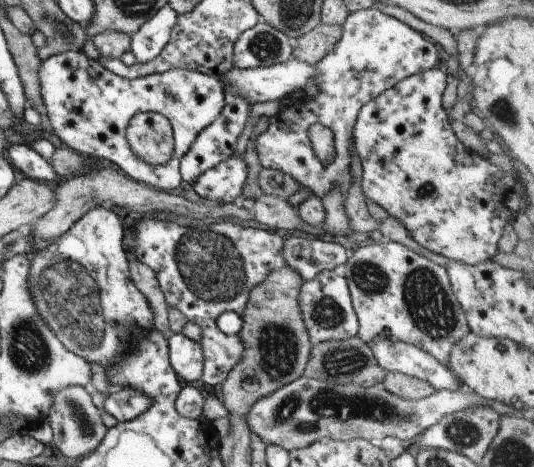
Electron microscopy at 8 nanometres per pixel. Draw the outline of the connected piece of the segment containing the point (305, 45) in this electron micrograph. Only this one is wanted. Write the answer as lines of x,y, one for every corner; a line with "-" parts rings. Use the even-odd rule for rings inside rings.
319,23
311,32
293,41
292,54
297,61
314,65
330,53
342,37
342,25

